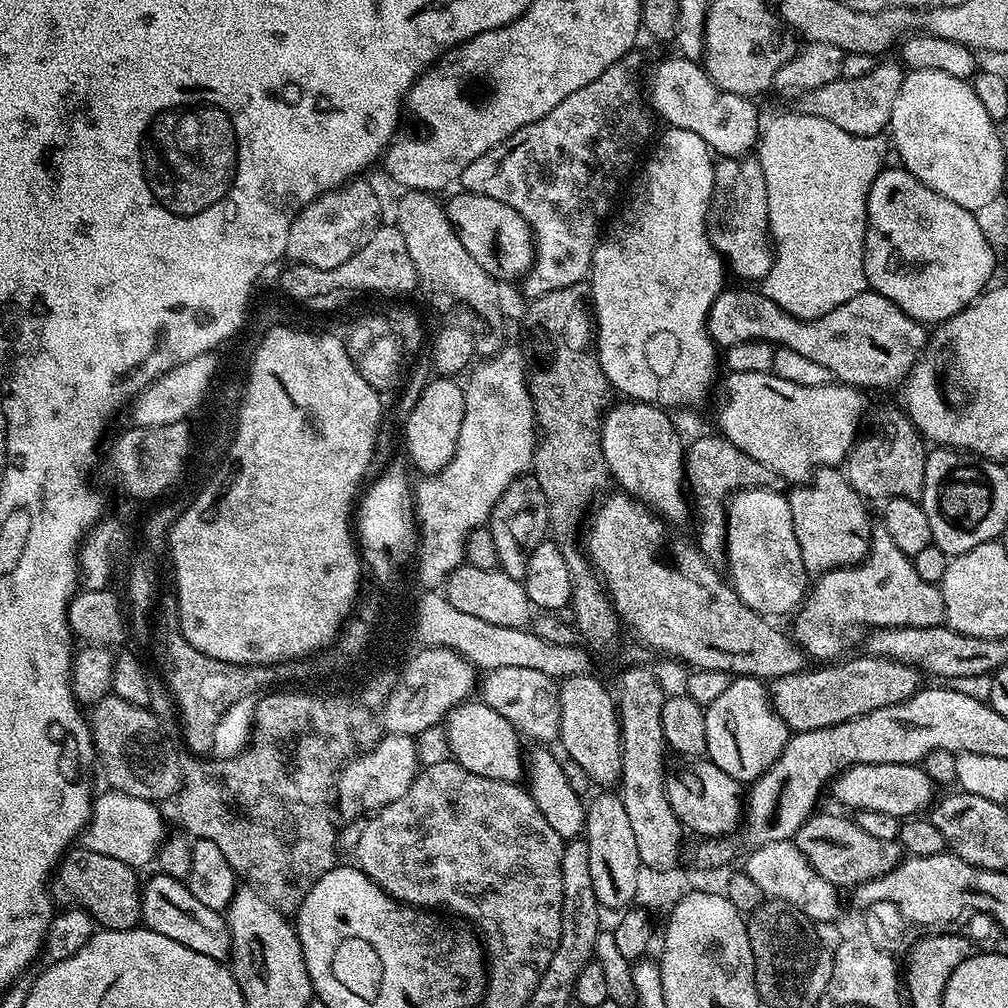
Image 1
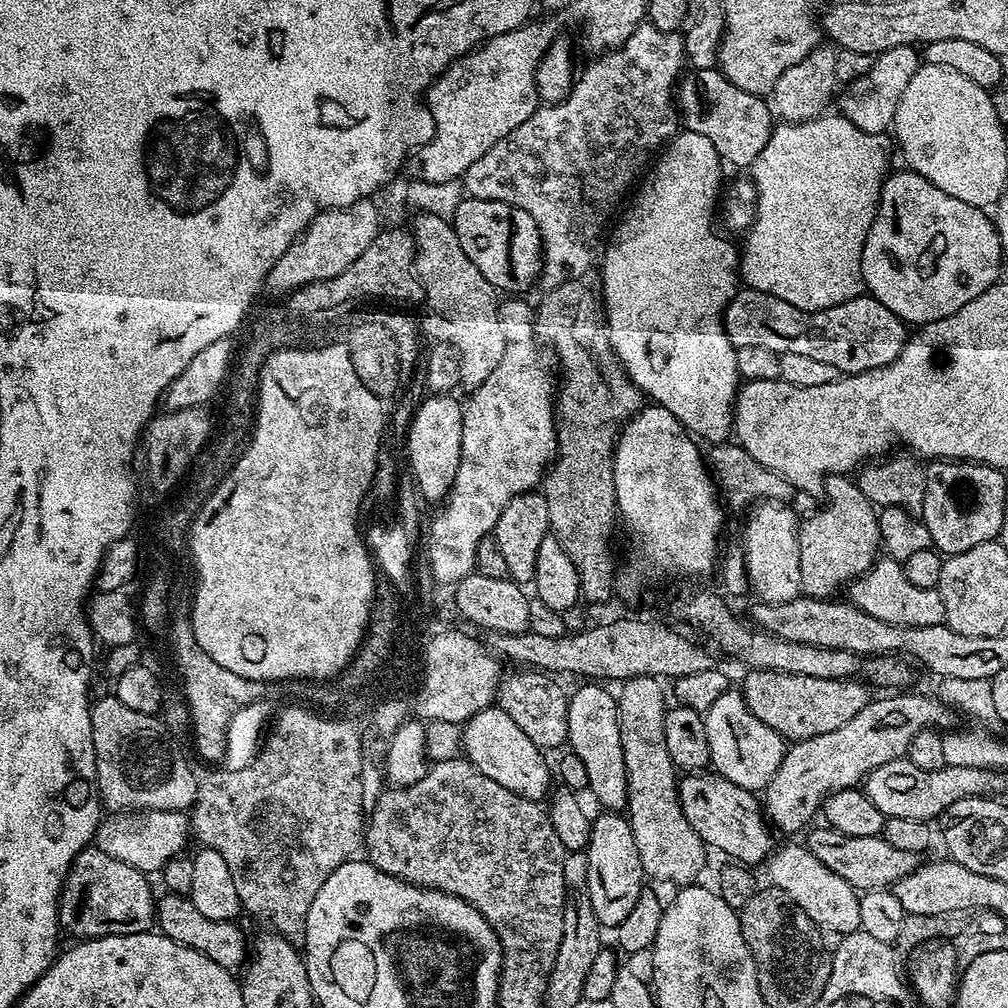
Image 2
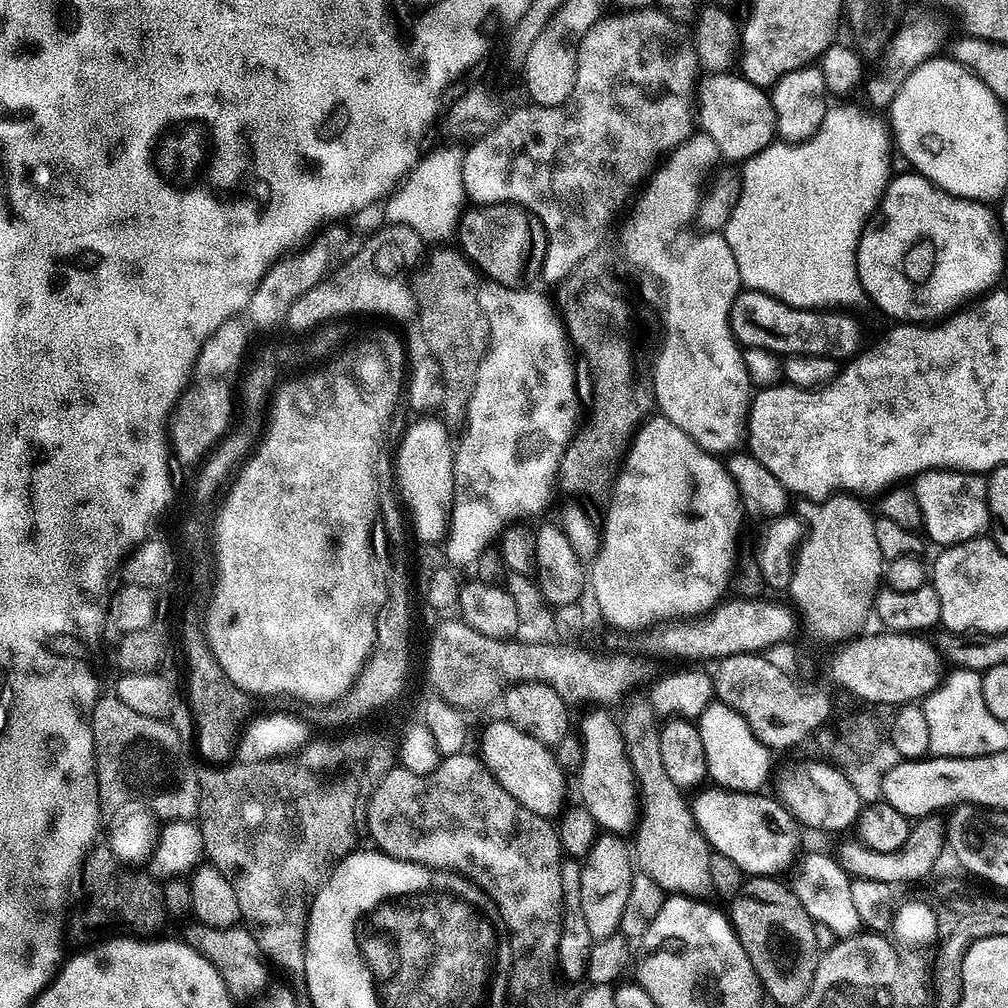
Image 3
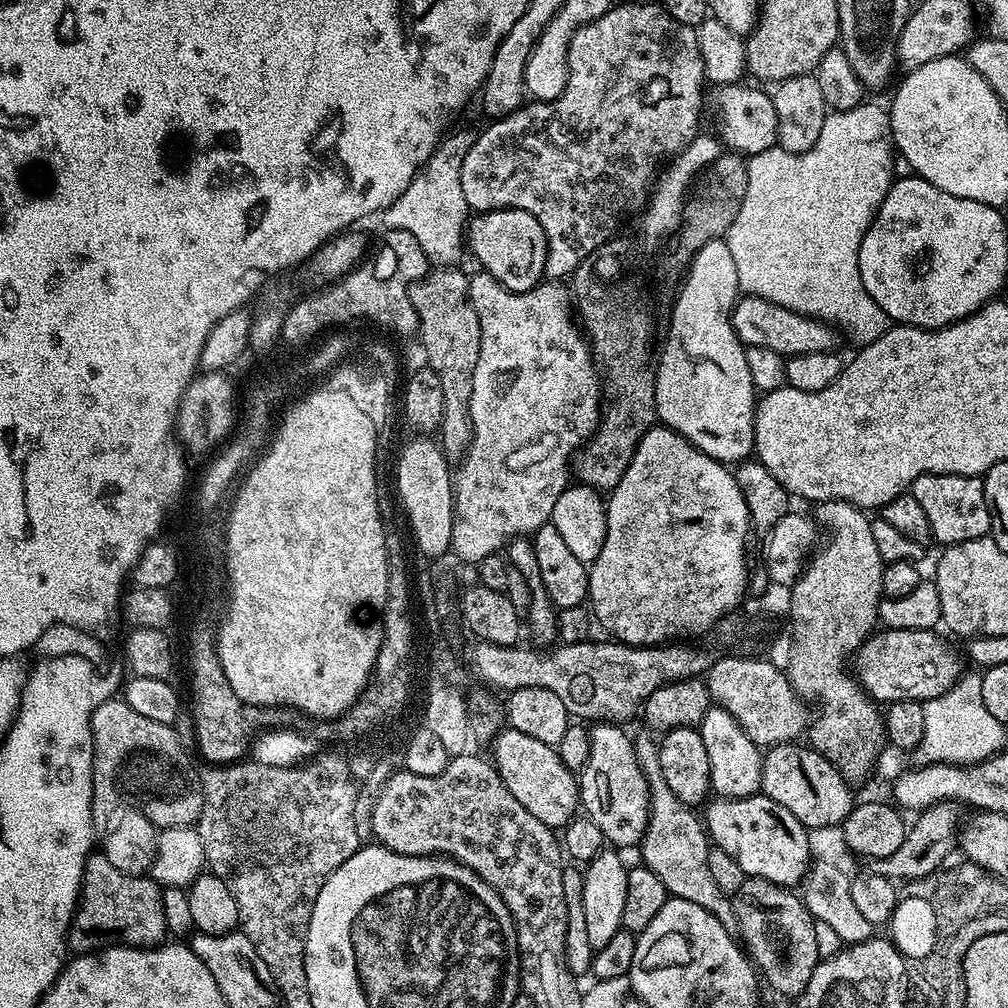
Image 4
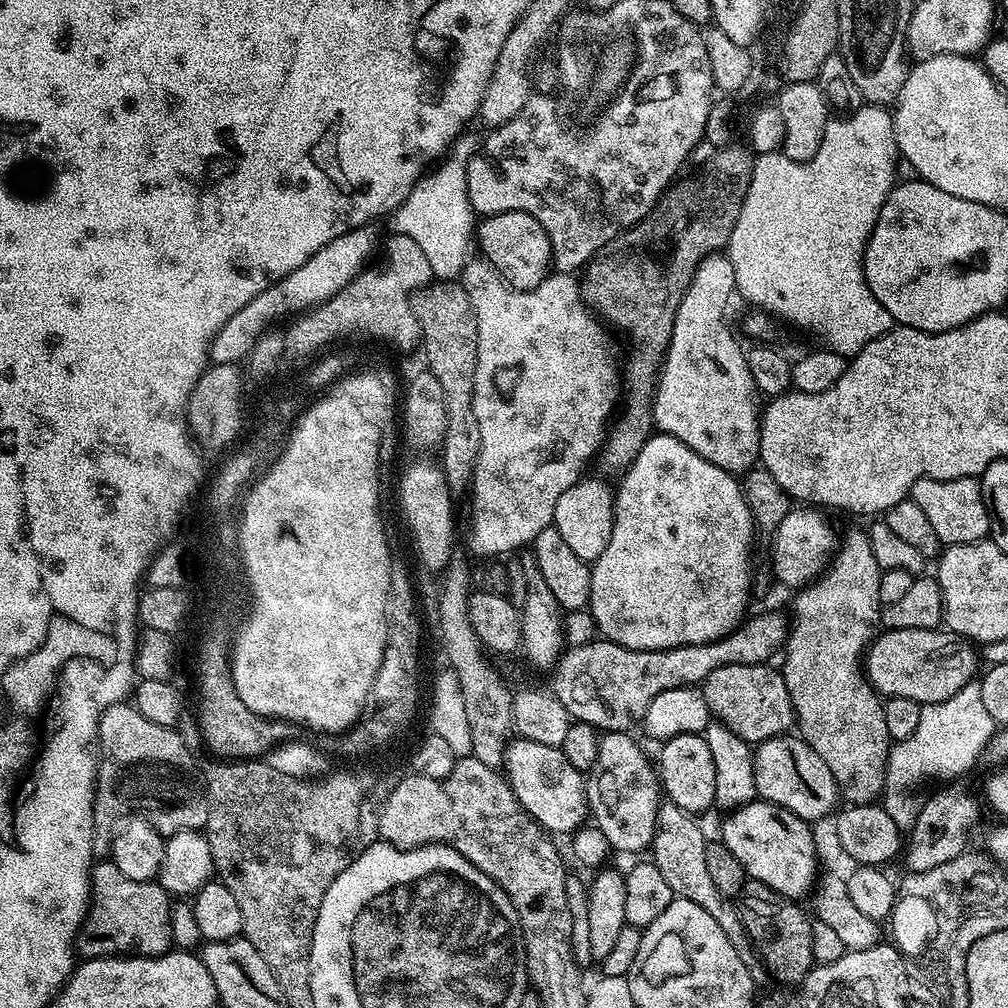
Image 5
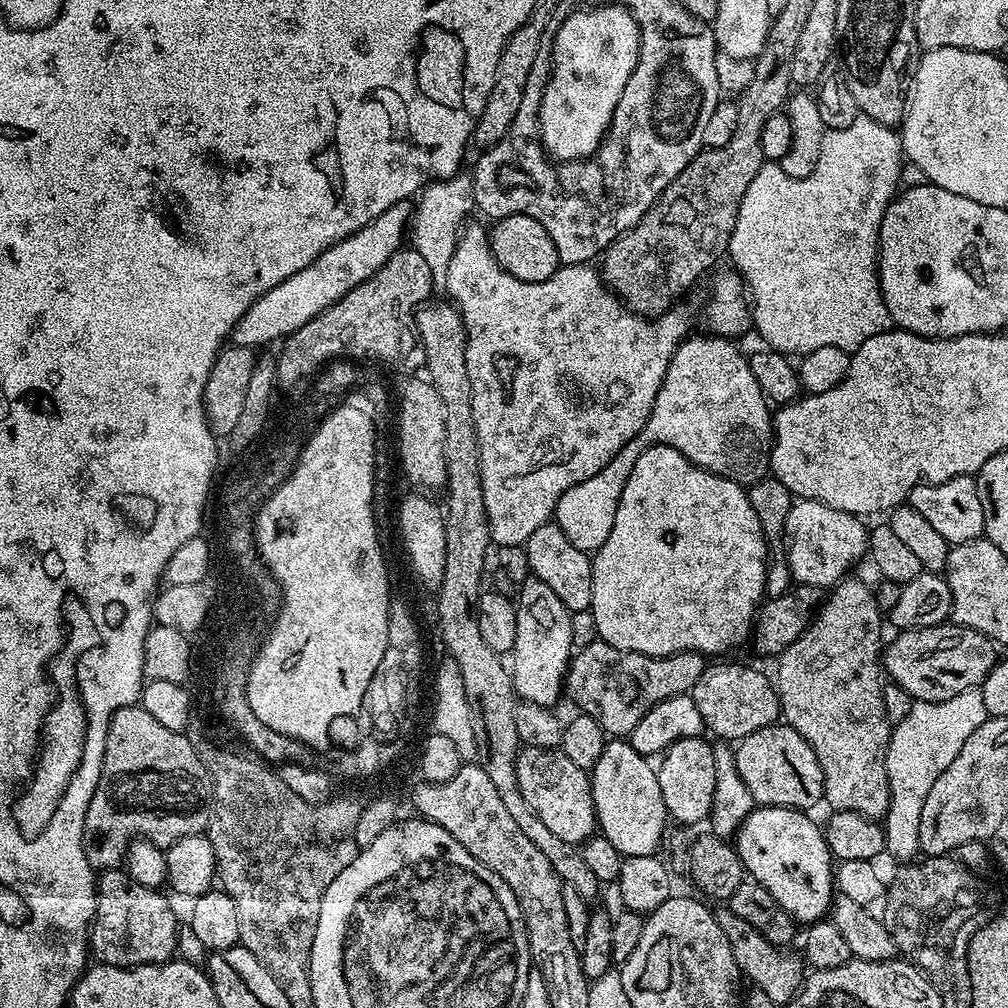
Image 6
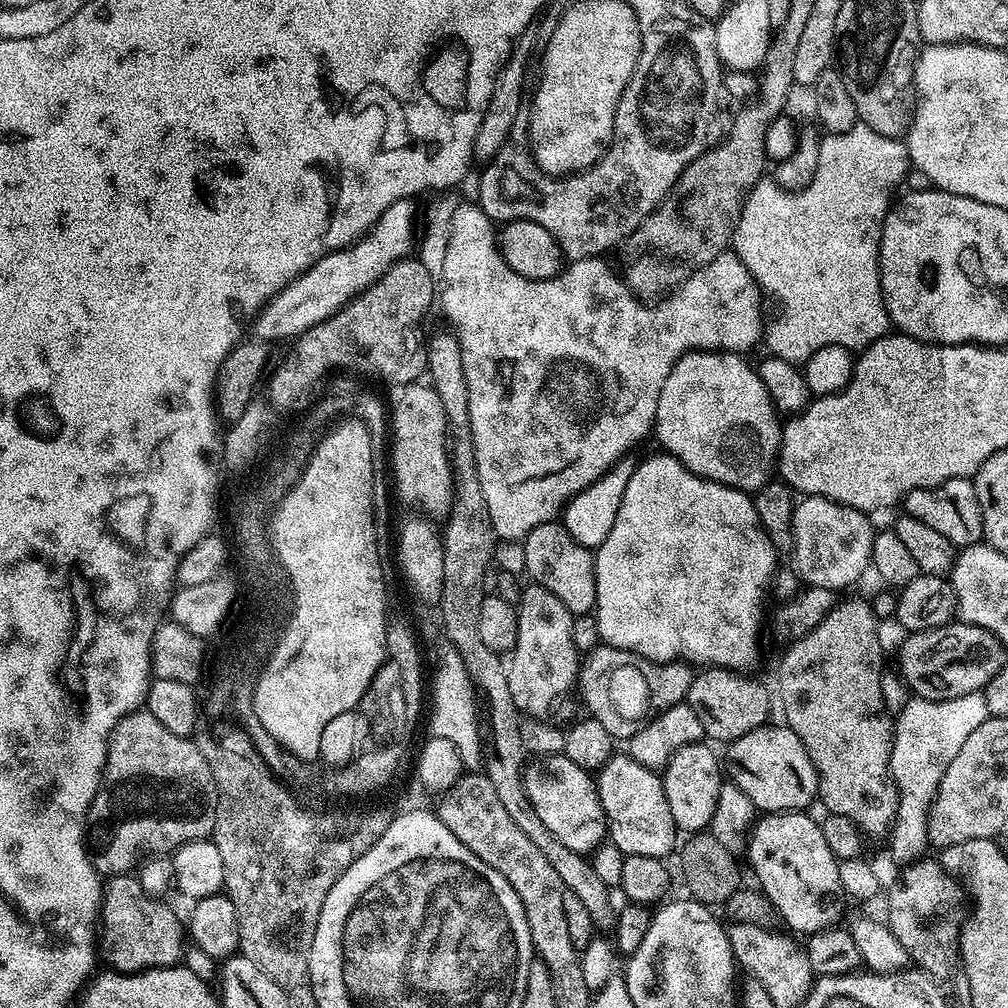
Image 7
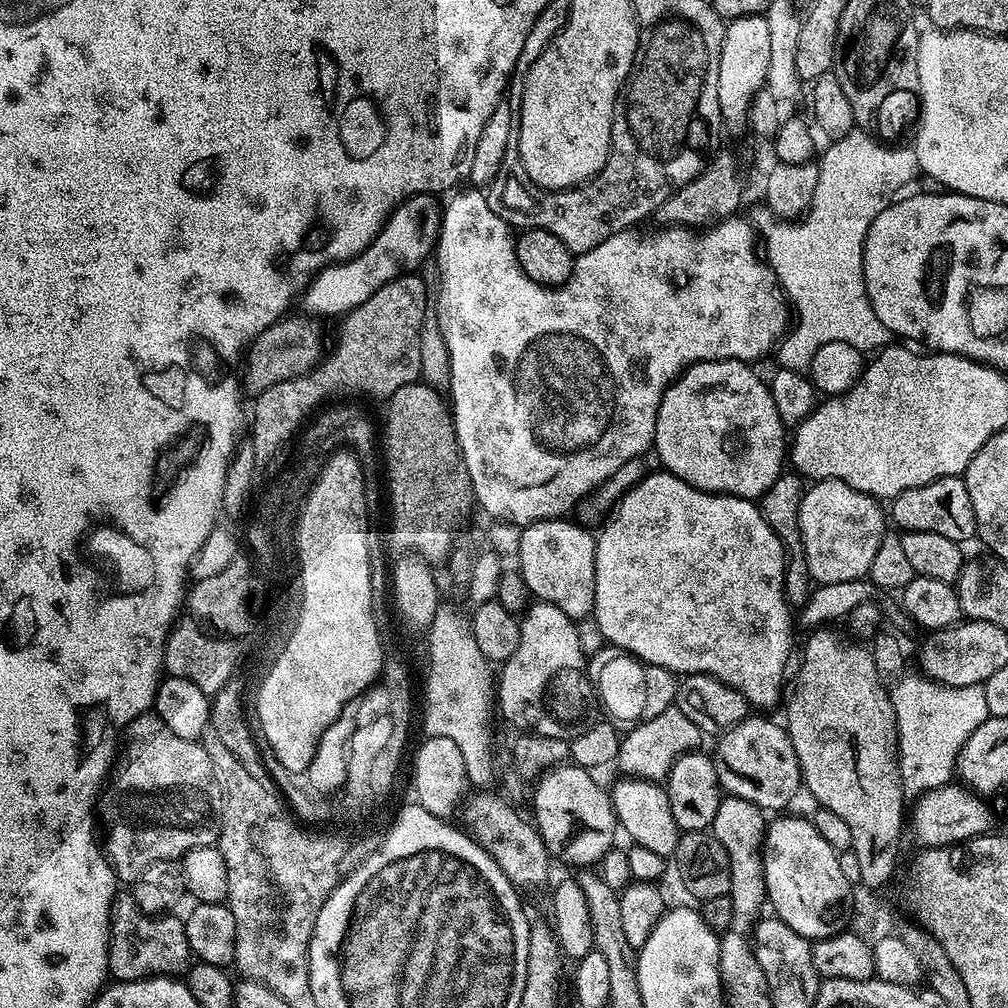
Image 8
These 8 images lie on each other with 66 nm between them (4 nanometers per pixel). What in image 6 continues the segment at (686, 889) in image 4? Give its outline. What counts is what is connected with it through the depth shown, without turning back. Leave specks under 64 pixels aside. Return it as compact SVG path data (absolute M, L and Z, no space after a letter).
M726 906L717 907L714 915L718 926L722 926L722 934L726 934L726 942L730 942L734 962L740 967L743 979L747 983L749 980L752 988L762 990L762 994L767 994L770 1002L777 1006L790 1003L806 979L806 965L803 959L799 955L791 956L788 950L779 944L771 944L753 924L738 918Z

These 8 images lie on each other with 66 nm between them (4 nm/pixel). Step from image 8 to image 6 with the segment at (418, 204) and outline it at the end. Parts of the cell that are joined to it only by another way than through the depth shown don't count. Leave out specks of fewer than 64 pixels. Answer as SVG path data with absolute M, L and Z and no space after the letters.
M403 200L390 206L390 210L382 210L374 222L327 248L321 256L314 258L314 262L310 262L310 266L306 266L306 270L298 270L298 274L286 278L286 282L262 294L232 329L231 343L253 350L259 349L259 344L272 344L276 339L277 343L281 338L294 334L294 330L306 326L306 322L322 314L322 310L338 302L338 298L350 294L354 286L366 282L366 278L382 270L382 266L386 266L386 262L390 262L390 258L405 243L413 209L409 201Z

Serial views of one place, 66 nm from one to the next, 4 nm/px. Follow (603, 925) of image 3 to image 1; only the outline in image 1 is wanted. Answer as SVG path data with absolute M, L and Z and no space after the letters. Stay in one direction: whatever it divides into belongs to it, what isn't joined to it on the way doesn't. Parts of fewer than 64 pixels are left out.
M604 790L601 796L593 795L587 801L584 813L583 839L588 842L590 850L590 878L594 881L594 894L598 902L605 908L624 910L636 900L638 870L641 866L638 858L638 846L634 842L634 829L630 826L630 814L626 814L626 806L619 795L612 790Z

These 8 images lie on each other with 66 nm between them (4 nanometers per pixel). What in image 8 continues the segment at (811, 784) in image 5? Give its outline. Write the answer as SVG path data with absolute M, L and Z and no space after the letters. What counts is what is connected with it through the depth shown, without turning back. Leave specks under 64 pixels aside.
M749 715L747 720L723 733L715 741L716 769L720 787L727 795L746 798L746 802L754 802L765 810L784 810L795 798L796 791L801 791L800 763L798 754L794 754L787 727L783 723L775 724L764 716L767 715Z

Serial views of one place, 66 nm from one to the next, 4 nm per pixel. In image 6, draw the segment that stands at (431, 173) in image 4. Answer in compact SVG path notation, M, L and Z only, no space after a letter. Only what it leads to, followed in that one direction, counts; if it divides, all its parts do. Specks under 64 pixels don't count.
M462 172L450 179L432 181L431 184L425 185L415 203L410 222L410 240L412 246L425 259L435 287L444 287L450 258L453 257L454 246L457 245L460 225L467 219L465 216L473 206L471 177Z

